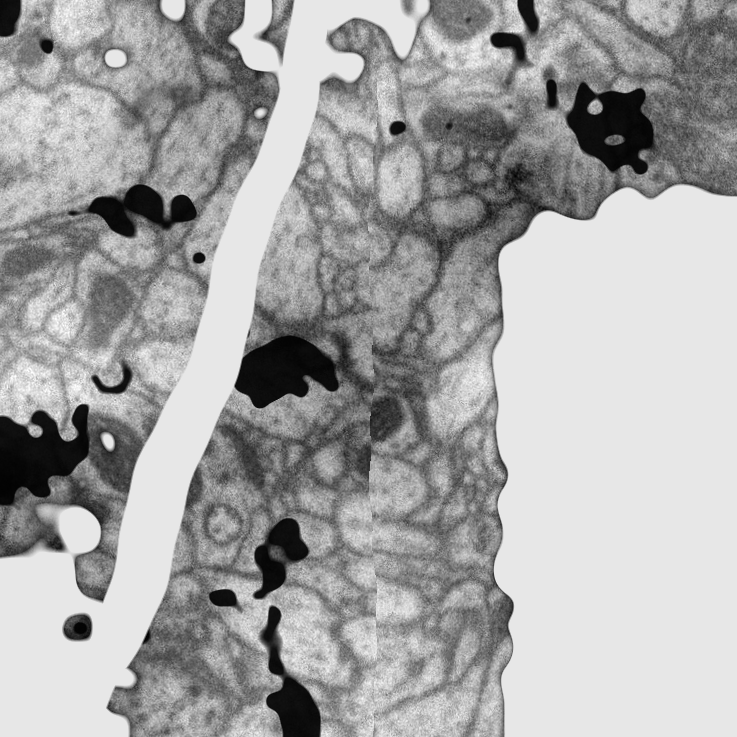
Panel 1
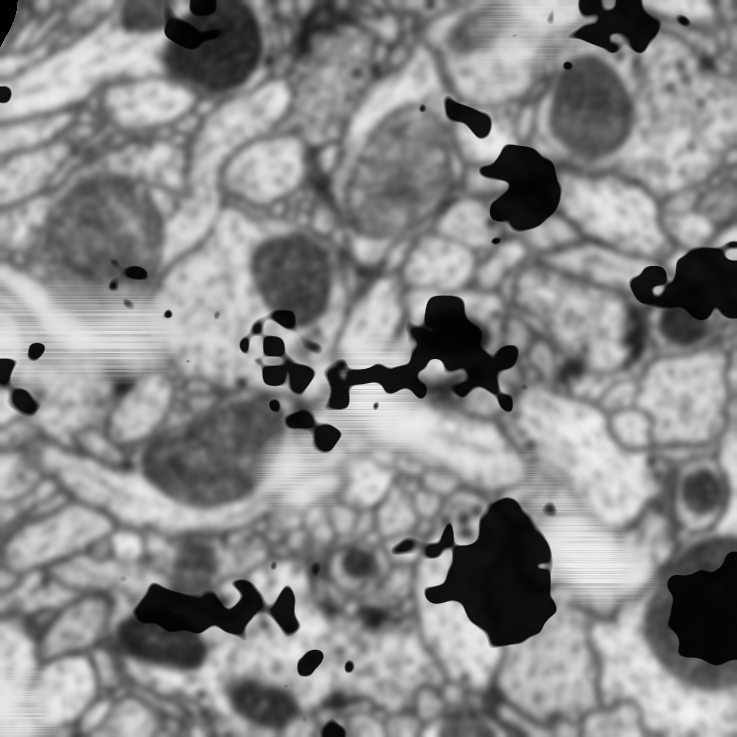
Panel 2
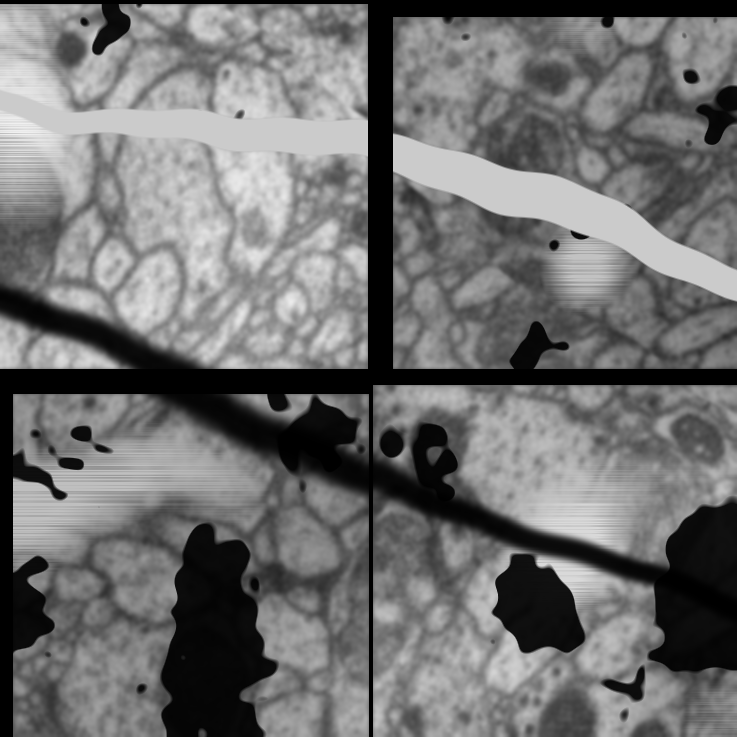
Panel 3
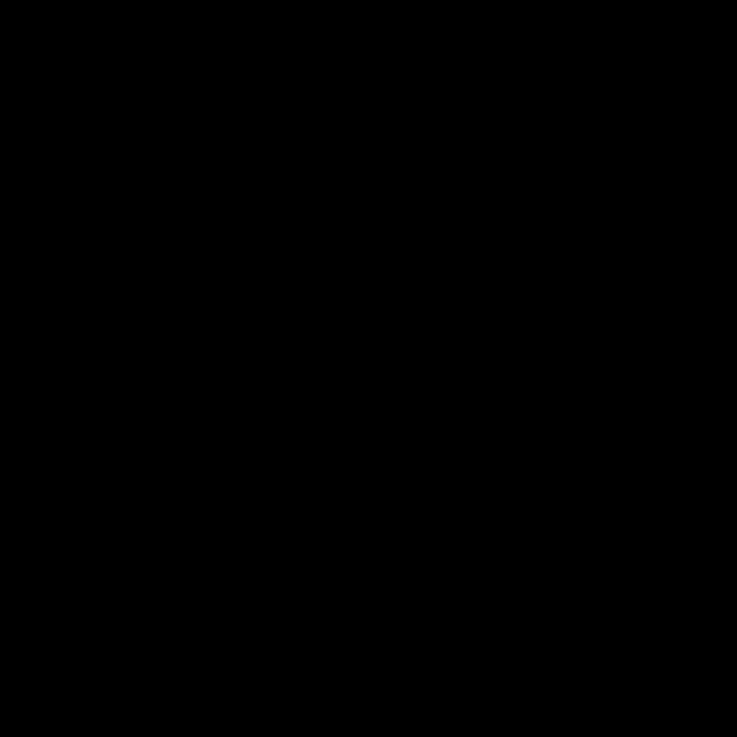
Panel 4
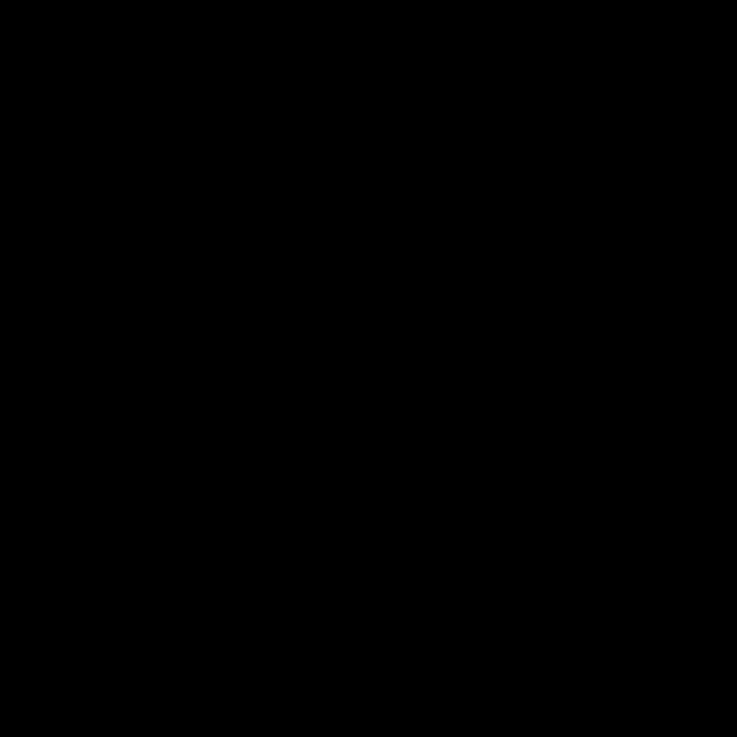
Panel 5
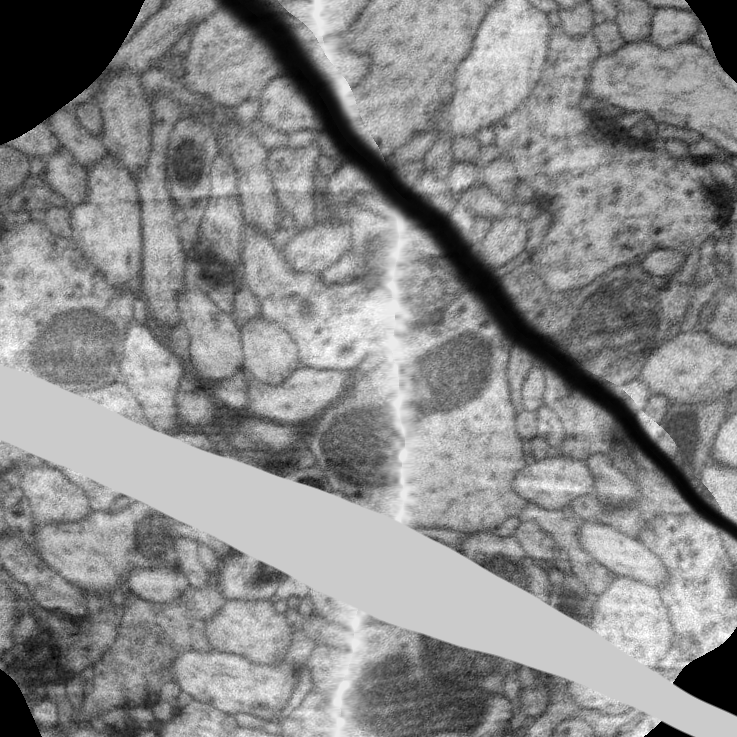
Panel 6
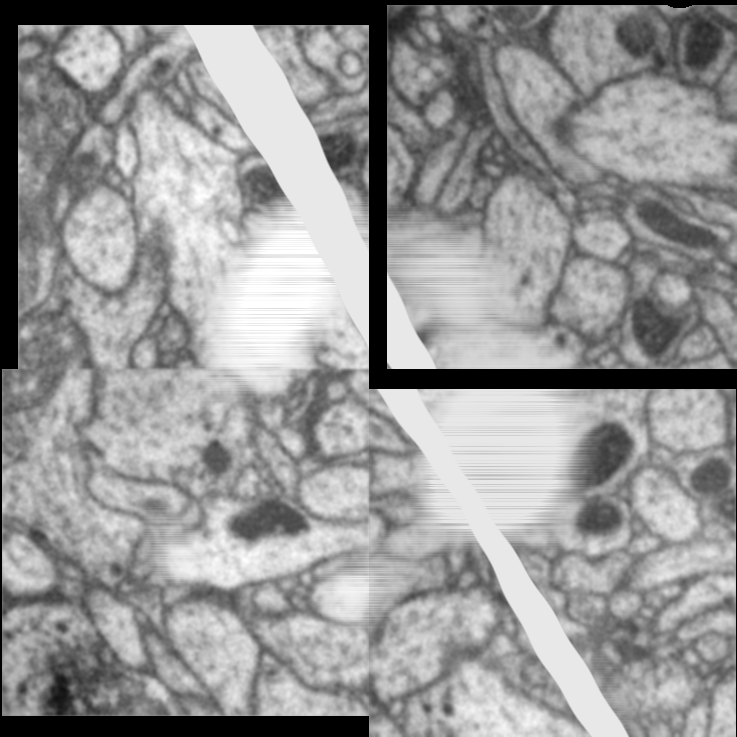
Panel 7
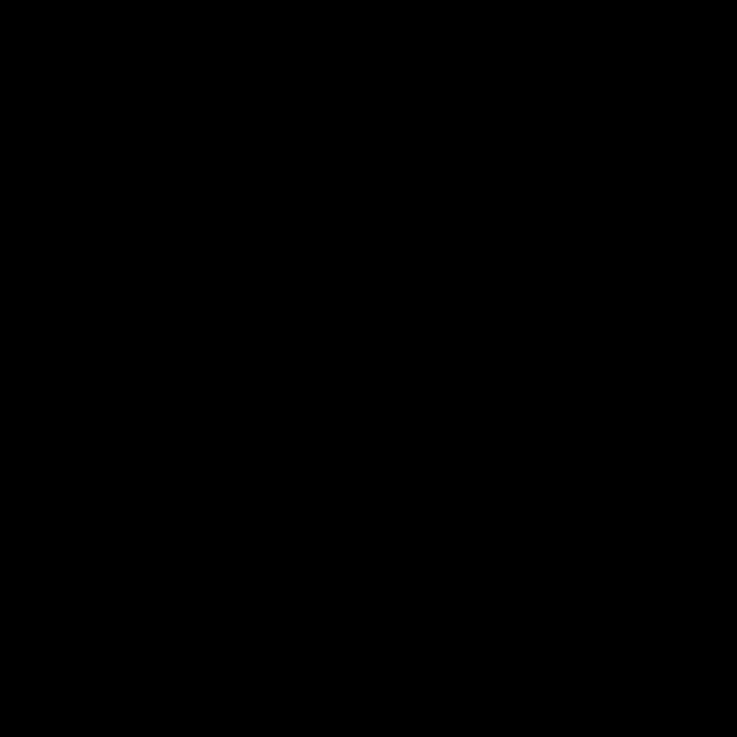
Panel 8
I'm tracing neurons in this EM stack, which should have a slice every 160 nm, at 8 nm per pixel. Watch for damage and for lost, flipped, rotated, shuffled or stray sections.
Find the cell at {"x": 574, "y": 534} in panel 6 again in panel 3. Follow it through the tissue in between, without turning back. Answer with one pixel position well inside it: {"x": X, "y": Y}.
{"x": 632, "y": 312}

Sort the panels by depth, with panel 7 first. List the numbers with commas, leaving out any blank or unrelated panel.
7, 1, 2, 3, 6

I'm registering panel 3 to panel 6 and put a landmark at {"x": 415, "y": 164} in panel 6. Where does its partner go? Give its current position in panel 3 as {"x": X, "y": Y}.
{"x": 264, "y": 262}

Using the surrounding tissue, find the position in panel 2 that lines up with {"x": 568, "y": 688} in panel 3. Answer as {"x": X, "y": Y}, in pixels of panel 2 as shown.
{"x": 224, "y": 64}

